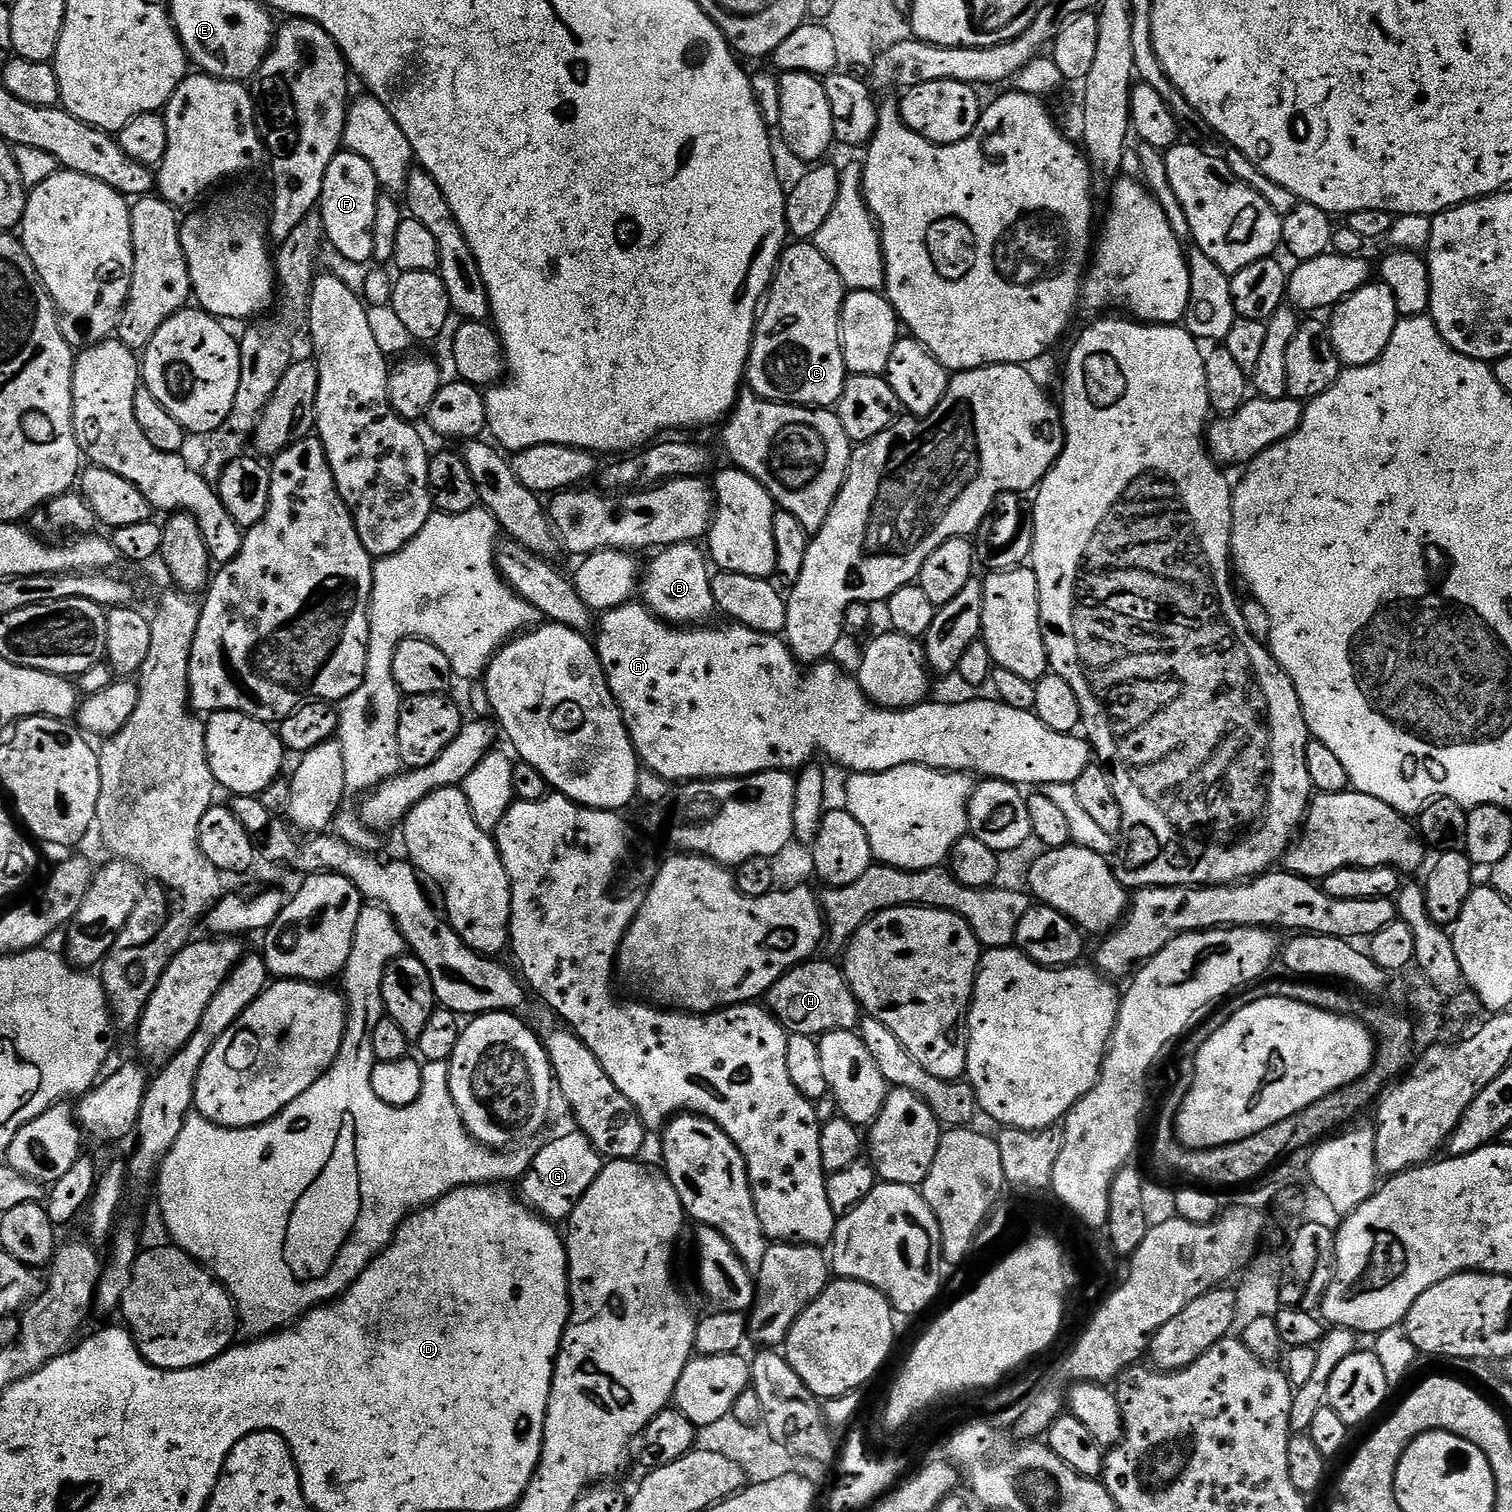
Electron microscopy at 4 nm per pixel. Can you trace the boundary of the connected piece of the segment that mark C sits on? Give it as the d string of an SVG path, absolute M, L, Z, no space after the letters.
M792 242L780 253L776 274L756 321L746 384L761 400L831 409L840 403L849 371L840 345L840 311L846 289L838 270L812 242Z

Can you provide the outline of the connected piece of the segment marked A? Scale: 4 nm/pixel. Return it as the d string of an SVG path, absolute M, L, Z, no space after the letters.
M629 602L619 608L609 608L599 617L598 627L595 629L594 643L600 665L604 671L606 682L614 694L617 706L628 727L632 745L636 748L636 755L643 767L663 780L669 782L711 782L713 780L734 780L746 776L754 776L757 772L778 772L781 770L799 770L815 761L821 752L828 760L841 764L852 774L861 772L885 772L894 770L898 766L917 764L927 768L937 768L943 772L967 772L980 778L990 780L1004 780L1008 784L1025 786L1024 784L1075 784L1078 774L1086 770L1090 763L1090 745L1087 739L1076 734L1055 732L1050 730L1037 718L1035 711L1014 710L1014 706L1004 703L999 698L992 700L964 700L961 704L932 704L925 702L916 704L912 708L881 708L869 700L868 695L860 688L860 681L855 675L847 676L838 665L833 662L813 664L805 670L800 661L792 655L791 648L779 635L766 632L756 632L753 628L746 628L739 622L728 622L725 628L708 628L712 626L673 626L652 615L652 611L640 602Z

